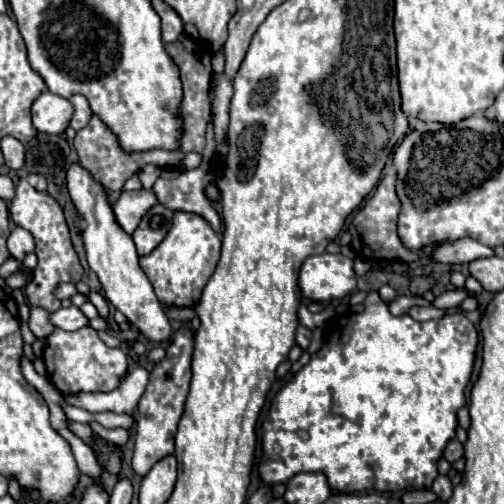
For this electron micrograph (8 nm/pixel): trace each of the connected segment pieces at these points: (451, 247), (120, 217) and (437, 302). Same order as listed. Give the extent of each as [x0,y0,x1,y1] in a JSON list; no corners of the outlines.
[[432,238,494,264],[112,190,156,234],[433,289,468,309]]

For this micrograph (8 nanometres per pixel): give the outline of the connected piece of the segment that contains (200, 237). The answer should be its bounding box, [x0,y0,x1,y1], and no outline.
[140,212,220,306]

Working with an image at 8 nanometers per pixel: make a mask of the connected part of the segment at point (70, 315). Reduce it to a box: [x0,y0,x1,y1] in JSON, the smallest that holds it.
[50,306,88,330]

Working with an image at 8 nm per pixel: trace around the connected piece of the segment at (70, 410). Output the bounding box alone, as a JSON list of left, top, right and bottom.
[62,400,86,422]

